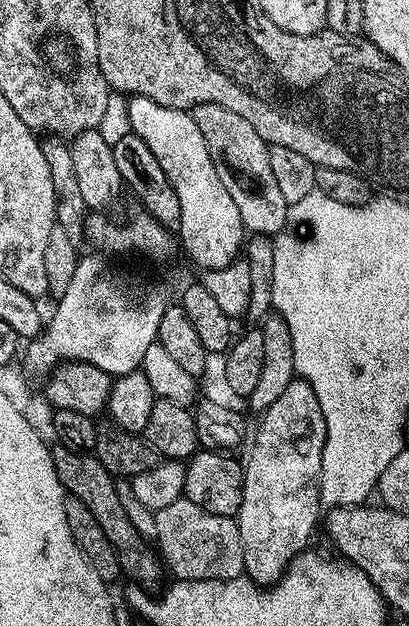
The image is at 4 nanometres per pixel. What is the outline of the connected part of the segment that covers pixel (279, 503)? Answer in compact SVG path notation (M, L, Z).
M293 379L290 387L286 387L286 391L282 391L282 395L278 395L278 399L274 399L274 403L270 403L268 409L263 410L260 426L256 429L256 438L252 441L252 450L248 453L248 461L243 462L244 467L244 486L242 487L242 507L236 514L236 526L240 532L242 539L242 555L244 556L244 573L249 581L256 582L261 587L271 587L284 576L288 570L288 565L301 553L309 548L308 540L312 537L312 532L316 529L316 520L321 520L322 506L320 503L320 467L322 461L322 447L326 439L326 423L322 419L322 407L318 407L318 399L314 395L314 391L308 384L299 379Z

